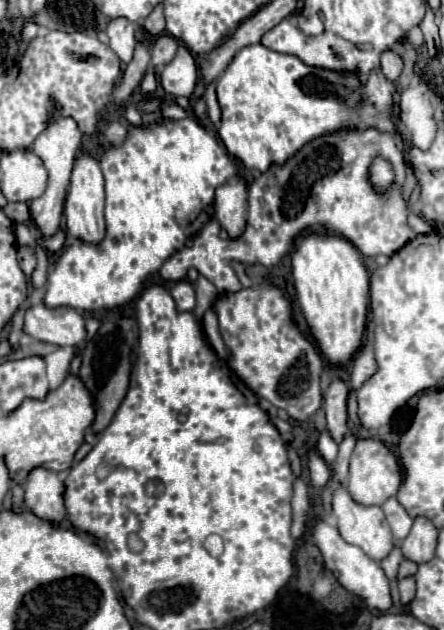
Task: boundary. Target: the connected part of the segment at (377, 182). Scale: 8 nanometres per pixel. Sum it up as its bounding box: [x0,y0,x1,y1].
[370,158,394,188]

